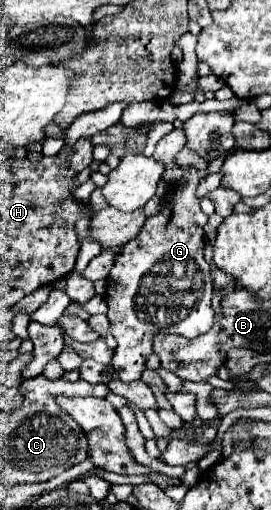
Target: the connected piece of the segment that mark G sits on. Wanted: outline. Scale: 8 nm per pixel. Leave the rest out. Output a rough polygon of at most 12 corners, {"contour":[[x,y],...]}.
{"contour":[[181,128],[157,142],[169,194],[115,256],[113,368],[141,378],[155,332],[213,324],[197,184]]}

